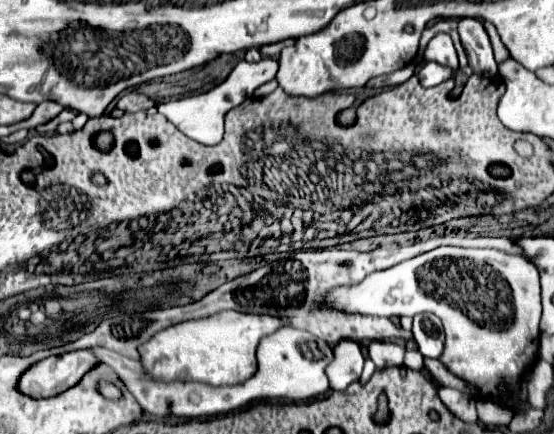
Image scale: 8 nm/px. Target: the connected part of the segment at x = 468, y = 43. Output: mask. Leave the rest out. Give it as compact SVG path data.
M459 19L457 31L473 73L483 77L495 77L497 75L497 63L493 59L493 49L489 35L479 19Z

